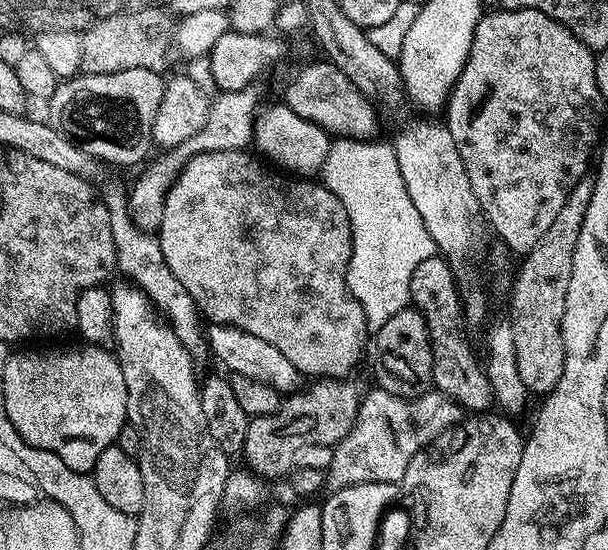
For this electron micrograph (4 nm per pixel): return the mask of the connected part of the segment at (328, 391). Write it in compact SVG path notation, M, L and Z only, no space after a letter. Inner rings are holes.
M343 378L316 379L302 390L288 395L273 414L250 417L241 451L242 458L247 459L246 467L264 481L275 480L278 476L286 477L290 473L293 454L301 446L340 444L355 425L361 399L360 389L347 383L351 382Z

